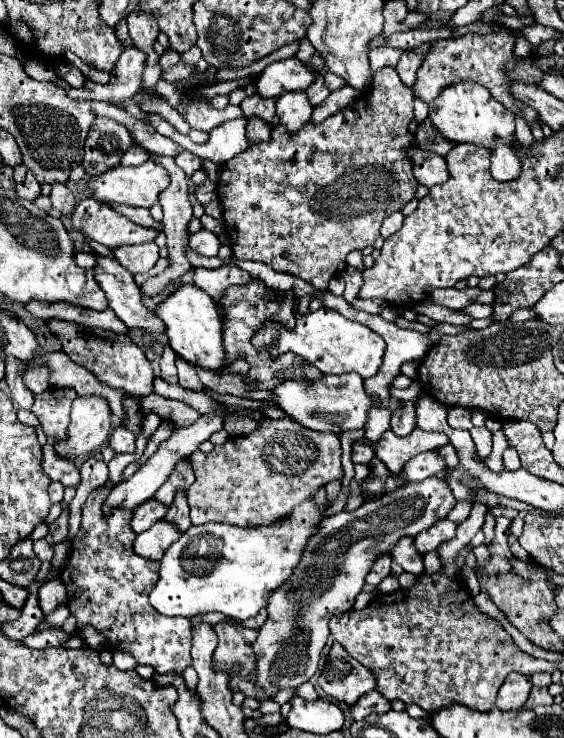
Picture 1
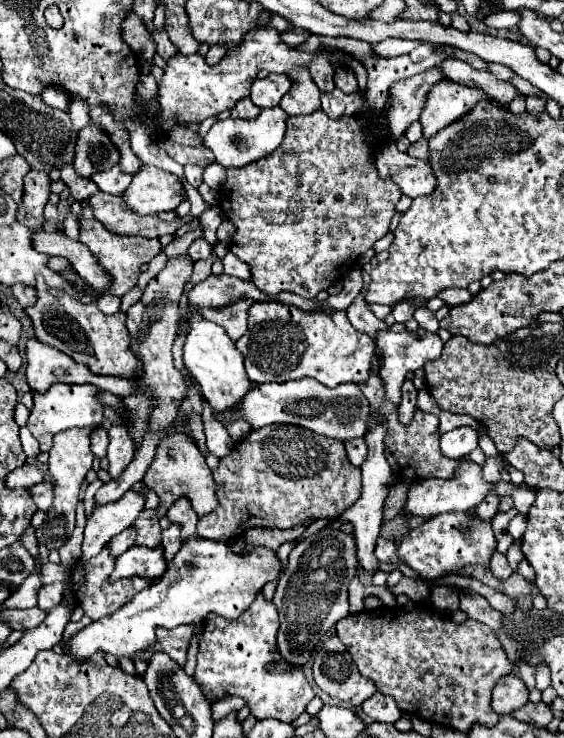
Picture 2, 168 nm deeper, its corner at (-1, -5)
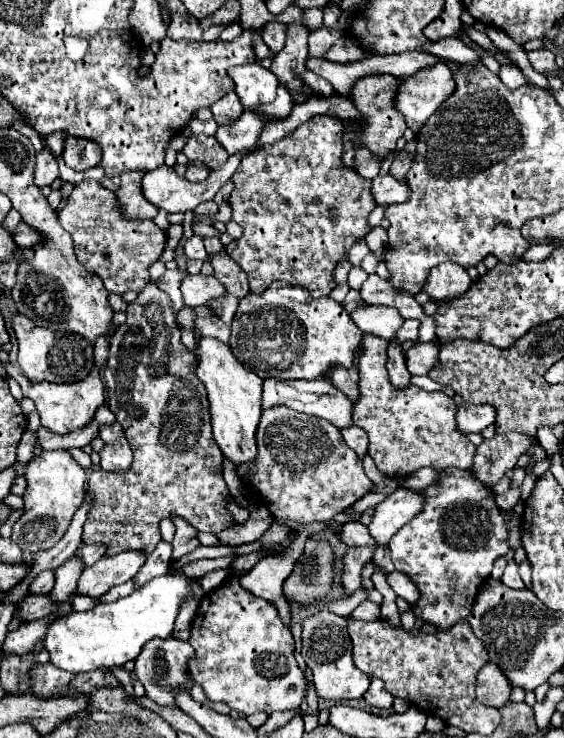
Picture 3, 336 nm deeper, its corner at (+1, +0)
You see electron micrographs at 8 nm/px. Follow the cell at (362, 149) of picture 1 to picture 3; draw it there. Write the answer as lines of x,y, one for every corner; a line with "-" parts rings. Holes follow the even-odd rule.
316,115
284,139
246,155
232,175
232,221
236,221
244,233
226,247
226,253
246,273
252,293
262,293
272,281
286,281
306,287
314,299
330,295
336,287
334,269
338,259
370,231
366,223
366,217
374,209
374,201
370,201
370,181
342,167
342,131
340,119

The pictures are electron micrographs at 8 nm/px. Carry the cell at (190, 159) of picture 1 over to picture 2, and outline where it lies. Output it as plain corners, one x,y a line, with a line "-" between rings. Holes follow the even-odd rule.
196,164
184,166
184,176
186,176
186,182
194,188
198,188
202,184
202,168
196,166

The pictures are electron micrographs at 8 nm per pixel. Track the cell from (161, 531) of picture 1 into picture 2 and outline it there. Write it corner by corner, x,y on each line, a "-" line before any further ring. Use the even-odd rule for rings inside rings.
132,546
122,556
116,558
116,568
112,572
112,580
130,578
130,576
146,576
160,578
166,570
164,548
148,548
148,546

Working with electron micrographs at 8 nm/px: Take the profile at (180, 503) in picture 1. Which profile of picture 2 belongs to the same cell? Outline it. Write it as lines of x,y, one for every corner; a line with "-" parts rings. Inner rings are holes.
170,524
170,528
162,530
162,546
164,546
164,556
170,560
178,550
180,550
180,524

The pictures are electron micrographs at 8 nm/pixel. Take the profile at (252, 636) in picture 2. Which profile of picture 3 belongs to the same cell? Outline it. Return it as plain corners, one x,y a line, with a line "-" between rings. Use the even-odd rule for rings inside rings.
230,577
224,585
202,597
196,617
192,621
188,643
196,651
188,663
192,677
196,679
196,683
202,685
210,701
224,701
242,715
252,715
256,711
272,713
300,707
306,683
304,673
300,671
294,657
294,639
290,629
282,623
276,607
272,607
266,599
254,597
250,591
242,589
234,577

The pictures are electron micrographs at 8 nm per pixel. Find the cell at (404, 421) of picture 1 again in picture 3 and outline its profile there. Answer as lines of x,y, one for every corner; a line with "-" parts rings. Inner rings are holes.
390,341
388,345
388,361
386,361
386,369
390,375
390,383
394,387
406,387
410,385
410,373
406,369
406,361
404,361
404,353
402,353
402,345
398,341

